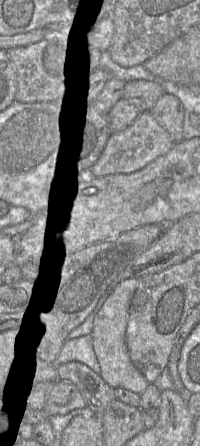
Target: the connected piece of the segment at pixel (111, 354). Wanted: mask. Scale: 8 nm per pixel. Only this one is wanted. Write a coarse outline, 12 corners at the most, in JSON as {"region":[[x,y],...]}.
{"region":[[139,280],[123,281],[94,318],[93,348],[112,388],[149,386],[126,344]]}

